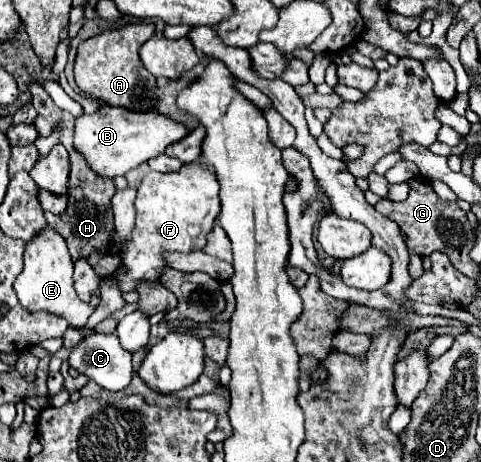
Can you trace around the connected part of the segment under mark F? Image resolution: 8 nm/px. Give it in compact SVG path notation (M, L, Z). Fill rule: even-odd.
M200 162L196 164L184 164L180 172L176 174L160 174L160 172L148 172L138 186L138 196L136 196L136 226L132 230L132 240L122 244L122 260L120 266L124 272L114 272L108 278L116 282L120 292L132 292L138 288L140 282L158 282L164 270L168 270L168 262L164 260L164 252L192 252L192 250L204 250L206 246L206 236L212 232L214 222L218 218L220 210L220 184L216 174L208 168L202 166Z

